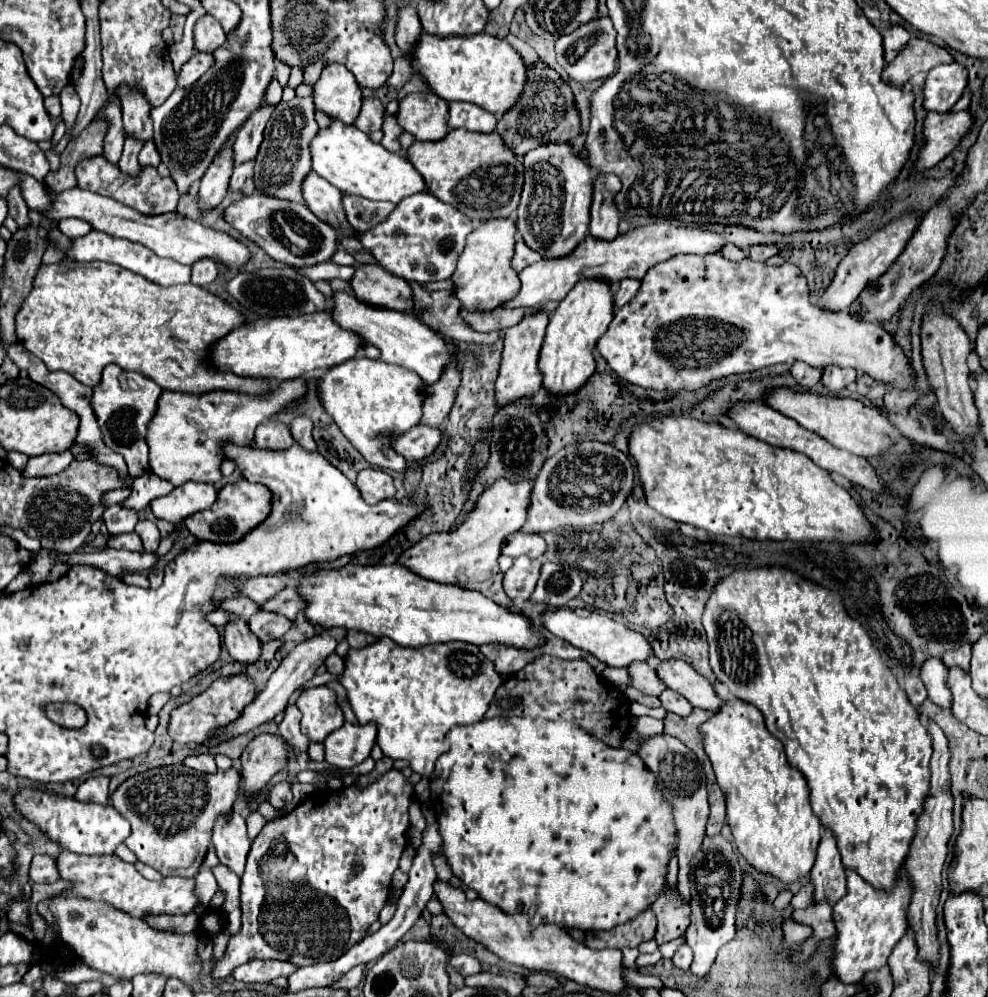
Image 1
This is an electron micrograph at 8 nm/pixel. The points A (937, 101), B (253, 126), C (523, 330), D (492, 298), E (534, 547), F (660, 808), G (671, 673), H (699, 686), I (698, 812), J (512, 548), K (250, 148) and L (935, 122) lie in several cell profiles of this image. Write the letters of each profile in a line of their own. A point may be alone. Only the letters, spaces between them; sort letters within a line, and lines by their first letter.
A
B K
C
D
E J
F
G H
I
L

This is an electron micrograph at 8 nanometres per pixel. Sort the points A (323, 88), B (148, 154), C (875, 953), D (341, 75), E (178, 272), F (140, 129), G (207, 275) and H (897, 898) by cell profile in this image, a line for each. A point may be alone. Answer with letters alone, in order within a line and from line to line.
A D
B
C H
E
F
G

